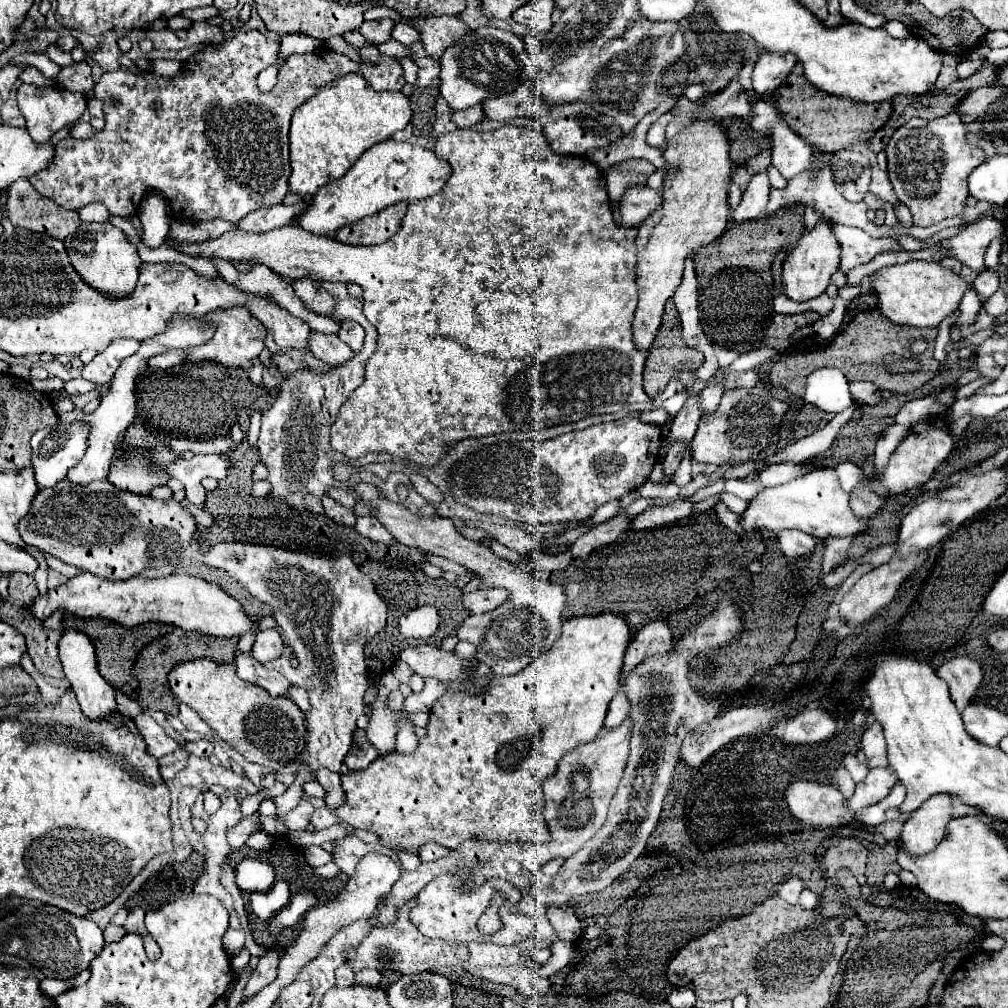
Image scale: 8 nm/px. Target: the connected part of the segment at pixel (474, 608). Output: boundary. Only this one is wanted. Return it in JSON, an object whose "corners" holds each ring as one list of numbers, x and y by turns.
{"corners":[[500,588,476,590,476,592,468,592,462,596,462,606,470,614,482,614,482,612,490,612,496,606,500,606,506,600,506,596,508,596,508,592,500,590]]}

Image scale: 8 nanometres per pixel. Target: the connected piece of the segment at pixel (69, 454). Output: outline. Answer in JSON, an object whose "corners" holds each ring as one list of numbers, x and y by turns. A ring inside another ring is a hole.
{"corners":[[74,420,68,424,58,424,56,428,44,428,34,432,32,436,32,468,36,472,36,482,40,484,40,488,50,488,56,482,60,482,62,478,66,478,66,472,78,464,86,452,86,442,88,442,88,432,90,432,90,424,84,420]]}

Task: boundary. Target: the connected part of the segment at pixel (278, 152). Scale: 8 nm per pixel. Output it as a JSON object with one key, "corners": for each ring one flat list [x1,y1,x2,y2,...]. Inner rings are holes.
{"corners":[[240,30,234,38,230,40,224,40,218,44,212,44,200,52,196,52,194,56,190,56,186,60,186,70,180,74,180,78,174,78,174,80,168,80,168,78,162,78,162,76,154,76,154,74,132,74,132,72,124,72,124,70,116,70,116,72,106,72,102,74,102,78,98,80,98,84,94,86,94,98,100,98,104,102,104,120,106,120,106,126,102,132,96,132,94,138,90,140,68,140,64,138,62,142,58,142,54,146,54,158,52,162,40,170,38,174,34,174,30,178,32,186,56,200,56,204,60,204,62,208,68,208,68,210,78,210,82,206,88,206,92,202,100,202,108,208,110,214,114,216,130,216,136,212,138,208,138,202,142,198,142,194,146,190,158,190,164,194,164,198,168,200,170,204,170,210,174,214,176,220,182,220,182,222,206,222,206,220,214,220,214,218,222,218,222,220,228,220,228,222,238,222,240,218,244,218,248,212,256,210,256,208,264,208,264,206,276,206,276,204,282,204,284,196,288,194,288,178,290,178,290,160,288,160,288,130,290,130,290,118,292,118,292,112,304,104,308,98,312,98,316,94,318,88,326,86,328,82,332,82,336,76,342,76,342,74,348,74,348,72,358,72,362,74,368,84,374,88,374,90,400,90,406,82,404,82,404,72,402,72,402,66,396,58,390,58,386,54,380,54,374,46,364,46,360,48,360,62,354,62,346,56,338,56,338,54,290,54,284,62,280,60,280,42,276,40,270,40,266,38,260,30],[278,64,278,84,274,86,274,90,270,90,268,94,260,92,258,86,256,86,256,78,258,74,268,68,268,66,274,66],[118,98,118,106,112,102],[154,102,160,102,162,104,162,110,152,110,150,106]]}

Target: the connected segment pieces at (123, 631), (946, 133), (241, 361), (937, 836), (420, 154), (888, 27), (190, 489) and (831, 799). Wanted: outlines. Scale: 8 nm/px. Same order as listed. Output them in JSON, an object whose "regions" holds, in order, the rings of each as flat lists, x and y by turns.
{"regions":[[[64,618,62,626,64,626,64,630,80,630,90,636,90,640,96,644,96,662,98,662,100,676,104,676,104,680,108,680,108,684,112,684,114,690,120,690,128,698,136,698,136,694,138,694,138,682,132,676,132,664,136,660,136,654,146,644,150,644,154,638,172,630,172,626,166,626,160,622,146,622,146,624,138,624,134,628,126,628,122,624,116,624,116,622,110,622,104,618,92,618,92,620]],[[956,112,934,120,910,118,892,134,884,152,888,156,888,174,894,192,910,208,914,224,918,226,930,226,958,216,968,198,966,178,984,160,984,152,966,142,966,130]],[[226,308,218,312,204,314,204,320,212,320,216,324,216,332,208,344,202,344,202,348,188,348,188,360,190,362,202,362,202,360,214,360,224,366,236,366,242,370,248,370,252,366,252,360,258,358,258,354,264,350,264,336,266,328,252,318,252,314,246,308]],[[940,794,928,798,920,808,910,812,902,828,904,848,912,854,926,854,940,844,946,834,946,826,952,820,954,796]],[[390,138,368,148,346,172,346,176,328,182,324,188,320,188,312,196,308,210,298,216,294,224,302,226,312,234,330,234,350,222,376,214,394,202,420,200,432,196,434,192,440,192,440,188,448,180,448,174,448,164,438,156,432,156,430,150,418,144]],[[896,20,886,22,886,24,882,26,882,30,886,30,890,36,896,36,896,38,904,38,904,36,908,36,908,34,910,34,910,32,908,32,908,28,906,28,902,22,896,22]],[[200,454,190,460,178,458,172,464,158,466,158,472,166,472,170,478,182,480,186,496,192,504,202,508,204,504,204,488,200,484,202,478,206,476,220,475,220,480,227,476,230,460,224,454]],[[798,780,792,782,786,790,786,802,790,812,810,826,836,828,852,820,852,812,844,808,846,798,832,786]]]}

